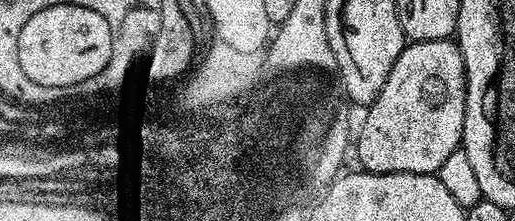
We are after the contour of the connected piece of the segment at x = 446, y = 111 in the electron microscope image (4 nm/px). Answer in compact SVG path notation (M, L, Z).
M454 39L446 40L417 40L408 43L401 50L397 62L393 62L393 70L389 70L389 78L385 78L385 86L381 86L381 94L366 109L367 117L363 120L363 129L359 132L359 141L354 141L353 152L359 155L359 160L368 172L425 172L428 174L438 173L441 162L449 158L460 148L463 142L463 127L465 126L465 90L467 79L465 78L465 62L461 58L461 50Z

